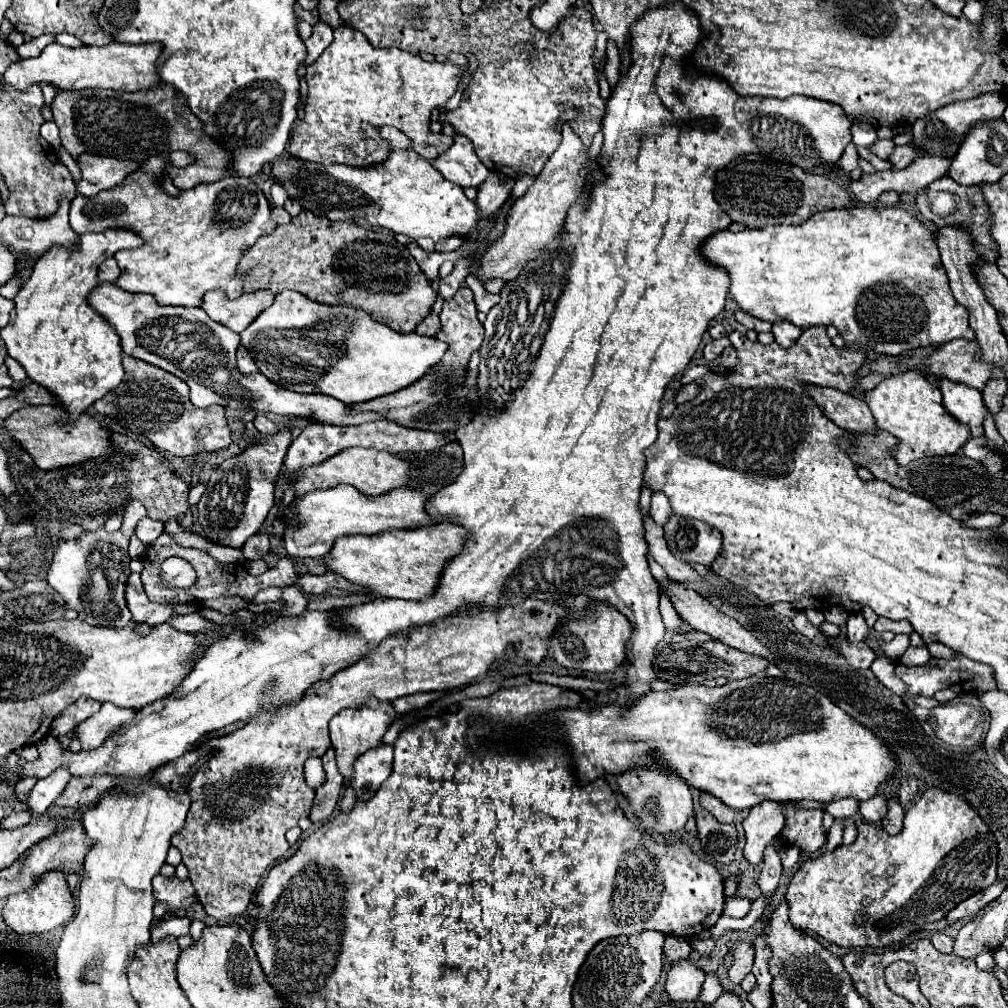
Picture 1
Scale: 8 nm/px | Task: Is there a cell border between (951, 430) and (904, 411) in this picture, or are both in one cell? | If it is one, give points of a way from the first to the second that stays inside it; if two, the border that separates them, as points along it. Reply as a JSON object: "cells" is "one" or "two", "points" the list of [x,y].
{"cells":"one","points":[[952,428],[911,409]]}

